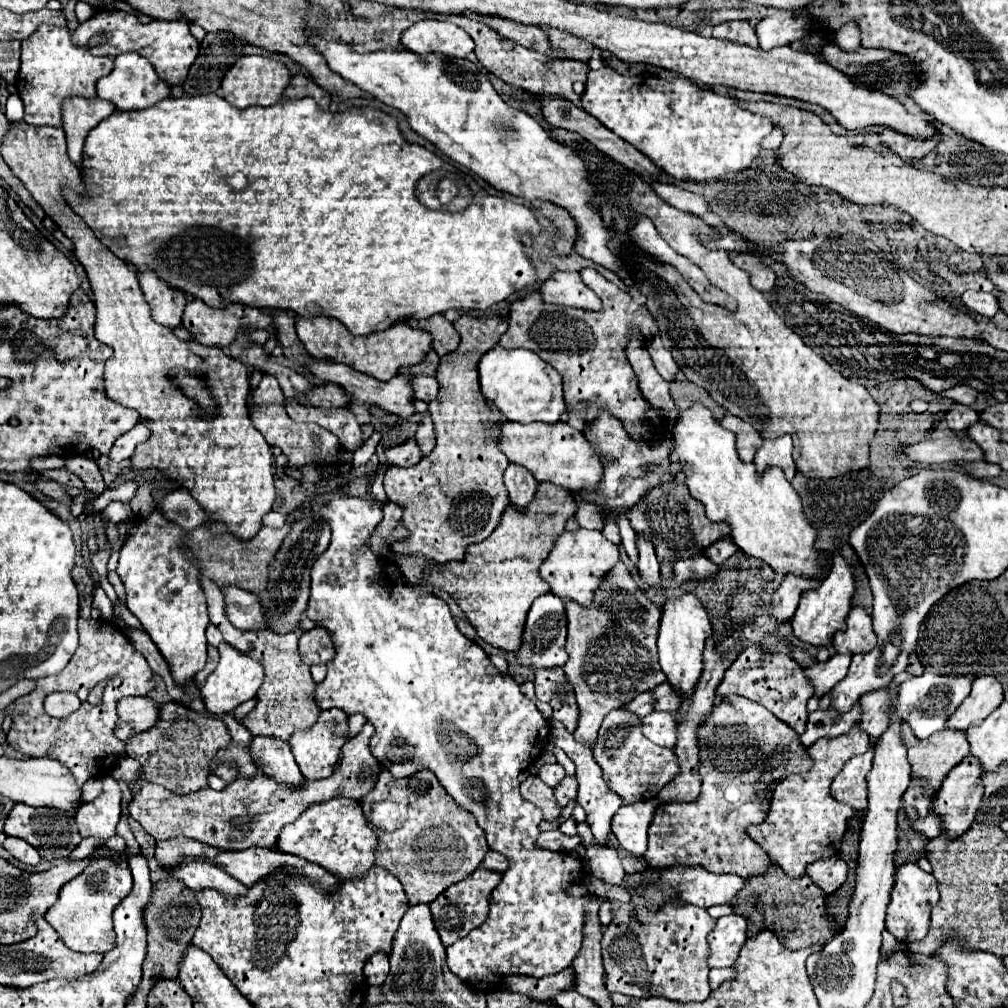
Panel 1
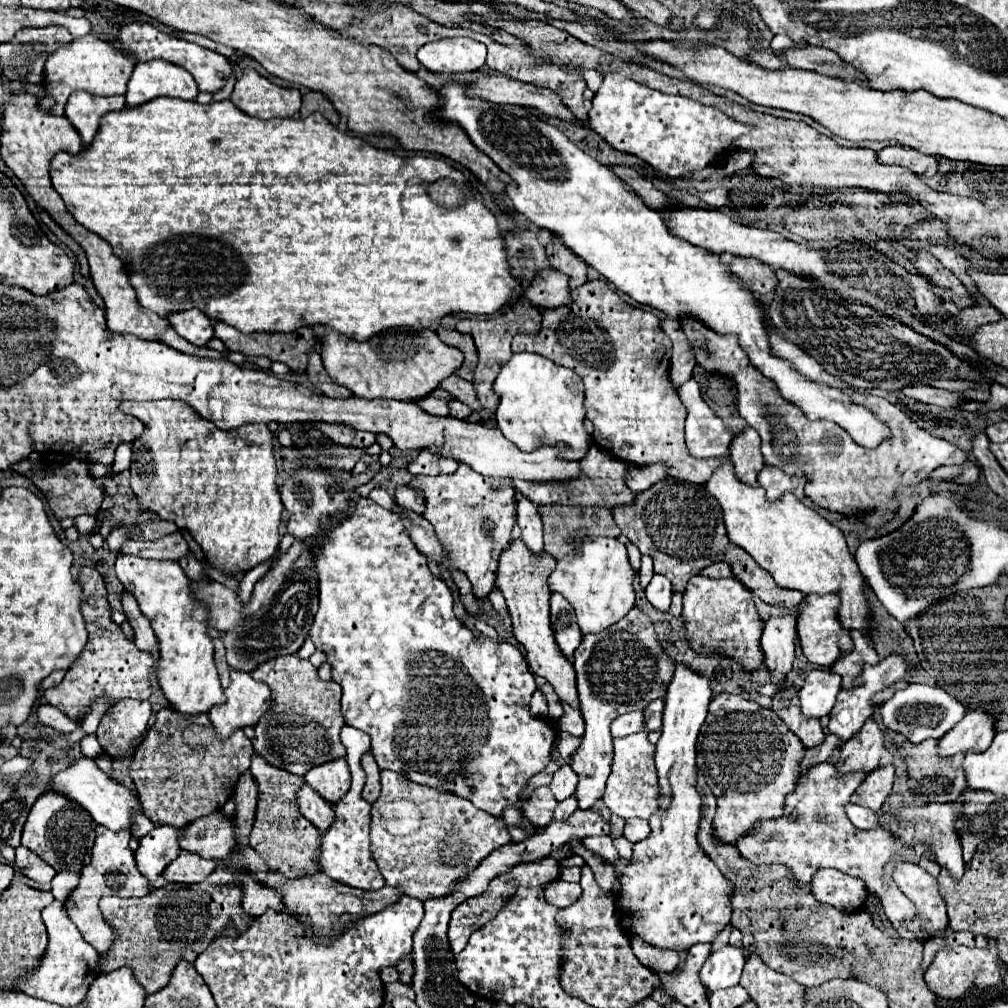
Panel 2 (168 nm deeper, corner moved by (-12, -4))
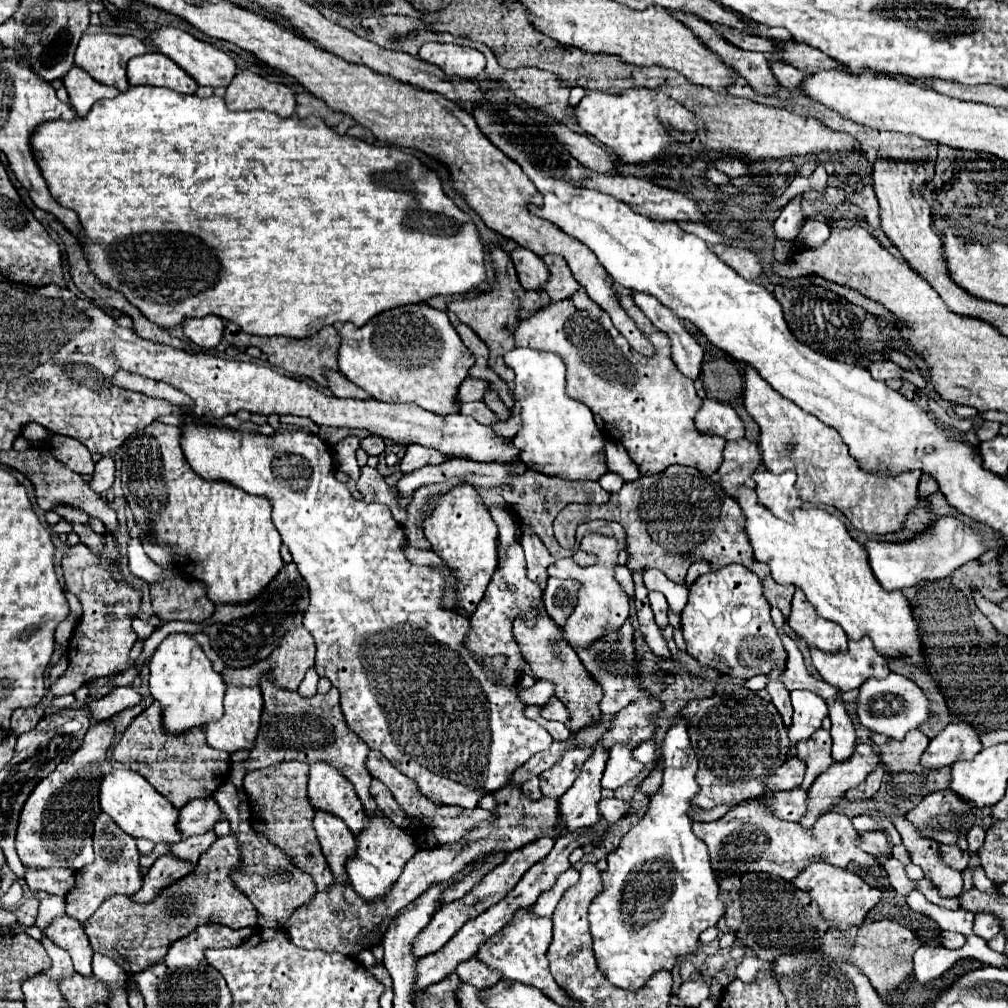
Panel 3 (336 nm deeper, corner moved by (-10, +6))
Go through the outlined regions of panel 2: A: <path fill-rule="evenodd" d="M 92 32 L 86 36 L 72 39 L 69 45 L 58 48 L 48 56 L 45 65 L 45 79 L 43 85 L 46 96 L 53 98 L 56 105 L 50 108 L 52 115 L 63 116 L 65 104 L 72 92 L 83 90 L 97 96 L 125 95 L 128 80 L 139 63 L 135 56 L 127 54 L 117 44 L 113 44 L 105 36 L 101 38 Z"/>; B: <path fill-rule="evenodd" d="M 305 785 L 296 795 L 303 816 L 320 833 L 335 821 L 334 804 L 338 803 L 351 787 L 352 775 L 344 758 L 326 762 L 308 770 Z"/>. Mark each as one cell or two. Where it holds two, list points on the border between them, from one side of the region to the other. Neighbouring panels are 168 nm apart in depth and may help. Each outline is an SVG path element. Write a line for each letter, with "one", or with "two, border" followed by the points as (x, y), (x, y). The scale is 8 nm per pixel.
A: one
B: two, border (306, 784), (320, 795), (333, 807)

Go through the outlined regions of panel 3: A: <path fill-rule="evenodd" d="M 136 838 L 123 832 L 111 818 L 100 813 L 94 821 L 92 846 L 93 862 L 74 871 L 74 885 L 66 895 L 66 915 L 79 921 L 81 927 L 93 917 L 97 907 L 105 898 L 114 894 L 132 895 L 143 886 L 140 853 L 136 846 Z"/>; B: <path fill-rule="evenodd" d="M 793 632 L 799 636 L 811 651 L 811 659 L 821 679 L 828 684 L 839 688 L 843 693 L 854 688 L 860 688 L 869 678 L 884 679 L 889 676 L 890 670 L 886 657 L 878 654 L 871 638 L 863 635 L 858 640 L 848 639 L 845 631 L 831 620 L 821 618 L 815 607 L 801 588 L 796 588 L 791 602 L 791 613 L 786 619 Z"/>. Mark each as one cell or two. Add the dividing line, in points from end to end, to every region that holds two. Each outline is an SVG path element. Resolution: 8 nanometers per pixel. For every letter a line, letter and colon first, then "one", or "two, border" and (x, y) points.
A: one
B: two, border (848, 639), (847, 649), (843, 652), (826, 653), (813, 646), (810, 647)

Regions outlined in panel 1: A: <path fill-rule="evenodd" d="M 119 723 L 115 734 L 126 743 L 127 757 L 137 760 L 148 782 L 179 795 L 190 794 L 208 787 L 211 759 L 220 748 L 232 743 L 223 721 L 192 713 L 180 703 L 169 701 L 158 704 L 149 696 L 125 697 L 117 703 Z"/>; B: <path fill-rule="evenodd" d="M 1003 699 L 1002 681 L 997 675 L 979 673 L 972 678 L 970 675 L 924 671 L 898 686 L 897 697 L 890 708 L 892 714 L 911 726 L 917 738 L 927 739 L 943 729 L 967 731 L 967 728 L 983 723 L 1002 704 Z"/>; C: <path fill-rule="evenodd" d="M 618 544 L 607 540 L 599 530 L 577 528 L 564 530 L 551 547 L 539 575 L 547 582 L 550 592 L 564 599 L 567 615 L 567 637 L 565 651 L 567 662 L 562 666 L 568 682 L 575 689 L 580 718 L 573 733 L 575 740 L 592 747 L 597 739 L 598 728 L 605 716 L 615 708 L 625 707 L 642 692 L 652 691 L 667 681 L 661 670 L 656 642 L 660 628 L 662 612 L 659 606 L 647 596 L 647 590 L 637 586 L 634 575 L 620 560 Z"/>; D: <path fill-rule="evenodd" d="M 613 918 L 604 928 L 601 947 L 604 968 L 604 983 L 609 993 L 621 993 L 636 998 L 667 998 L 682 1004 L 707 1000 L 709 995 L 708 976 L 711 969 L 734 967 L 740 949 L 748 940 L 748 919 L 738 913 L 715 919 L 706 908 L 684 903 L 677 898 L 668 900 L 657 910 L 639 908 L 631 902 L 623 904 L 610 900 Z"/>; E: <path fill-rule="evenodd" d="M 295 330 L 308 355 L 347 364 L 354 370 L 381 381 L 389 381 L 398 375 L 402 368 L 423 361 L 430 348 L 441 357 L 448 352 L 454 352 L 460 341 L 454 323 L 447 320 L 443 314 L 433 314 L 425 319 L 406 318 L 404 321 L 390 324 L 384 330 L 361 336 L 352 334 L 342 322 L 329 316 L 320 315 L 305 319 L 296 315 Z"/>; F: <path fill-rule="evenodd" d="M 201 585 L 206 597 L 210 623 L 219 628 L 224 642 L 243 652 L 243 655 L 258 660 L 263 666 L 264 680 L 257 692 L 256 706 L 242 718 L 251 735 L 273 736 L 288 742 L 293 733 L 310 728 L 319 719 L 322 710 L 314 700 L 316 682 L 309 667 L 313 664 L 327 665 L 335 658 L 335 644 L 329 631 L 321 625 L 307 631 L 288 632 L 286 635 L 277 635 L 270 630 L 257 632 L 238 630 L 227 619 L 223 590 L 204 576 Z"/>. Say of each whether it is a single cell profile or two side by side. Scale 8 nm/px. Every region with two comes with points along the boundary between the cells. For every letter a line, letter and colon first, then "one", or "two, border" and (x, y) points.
A: two, border (160, 705), (158, 719), (154, 726), (133, 734), (126, 742)
B: two, border (973, 678), (969, 693), (946, 720), (947, 728)
C: two, border (619, 559), (601, 579), (601, 585), (593, 593), (588, 606), (572, 599), (564, 600)
D: two, border (717, 919), (707, 935), (710, 951), (707, 962), (712, 968)
E: two, border (403, 321), (412, 327), (426, 331), (431, 336), (431, 347)
F: two, border (299, 632), (297, 649), (300, 657), (309, 666)

